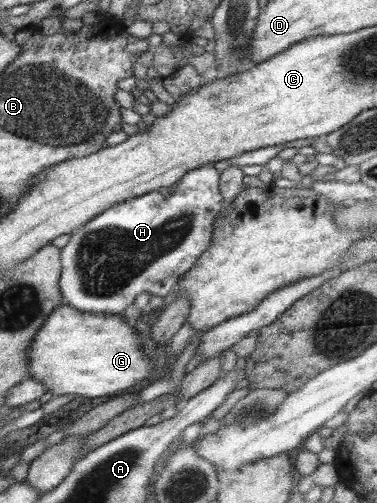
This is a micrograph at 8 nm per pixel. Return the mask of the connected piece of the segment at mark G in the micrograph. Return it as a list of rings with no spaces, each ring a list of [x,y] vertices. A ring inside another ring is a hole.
[[[60,304],[48,316],[46,320],[39,326],[39,329],[35,332],[36,336],[32,338],[32,344],[30,344],[30,350],[28,350],[28,364],[27,374],[24,375],[23,380],[28,377],[34,379],[36,382],[44,385],[45,392],[50,392],[53,396],[68,395],[68,396],[84,396],[84,398],[98,398],[98,396],[116,395],[133,390],[133,388],[142,386],[142,379],[146,378],[152,371],[152,364],[143,354],[142,346],[140,345],[140,338],[133,327],[126,324],[126,321],[122,319],[120,314],[100,314],[99,312],[80,312],[75,308],[69,307],[66,304]]]

